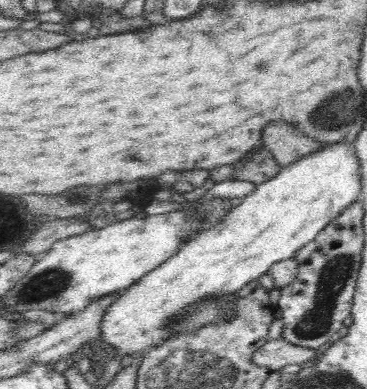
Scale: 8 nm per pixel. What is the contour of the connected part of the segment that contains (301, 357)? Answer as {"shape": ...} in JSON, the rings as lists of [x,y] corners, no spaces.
{"shape":[[[282,337],[270,340],[251,354],[251,363],[259,367],[265,367],[271,372],[279,371],[288,365],[301,365],[313,360],[315,362],[315,350],[313,348],[295,346],[283,341]]]}

